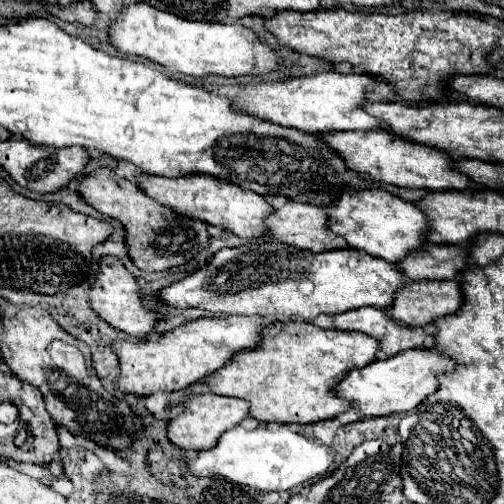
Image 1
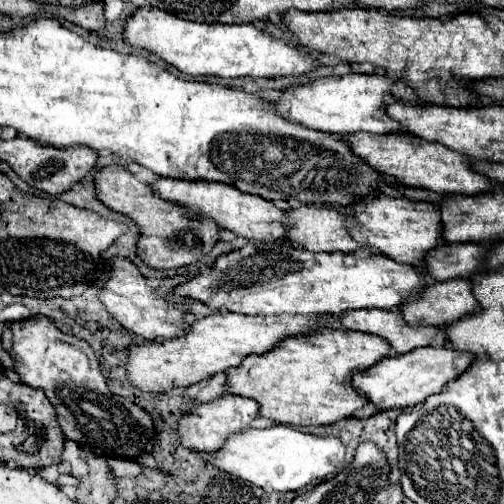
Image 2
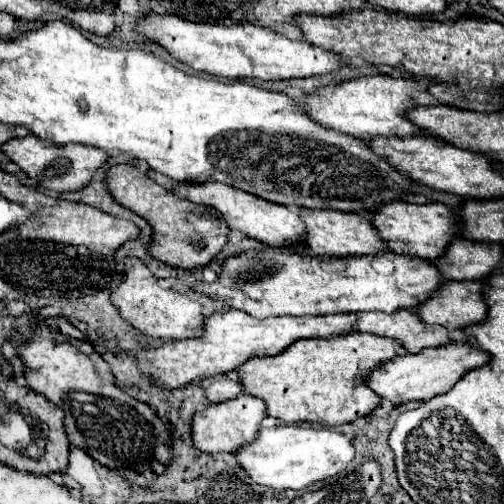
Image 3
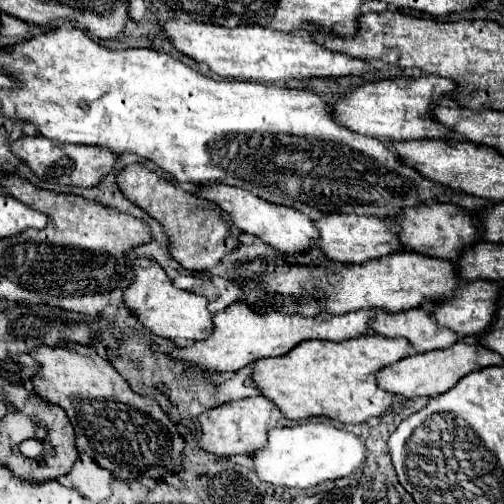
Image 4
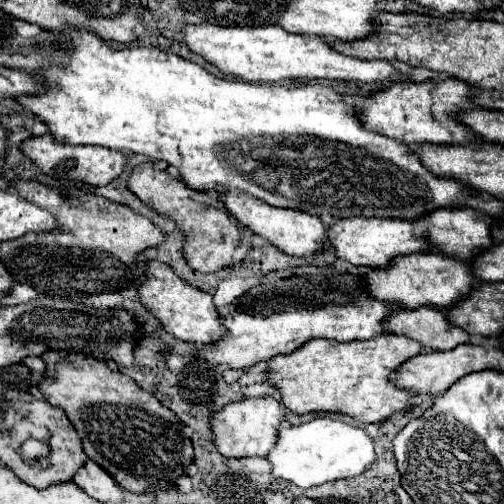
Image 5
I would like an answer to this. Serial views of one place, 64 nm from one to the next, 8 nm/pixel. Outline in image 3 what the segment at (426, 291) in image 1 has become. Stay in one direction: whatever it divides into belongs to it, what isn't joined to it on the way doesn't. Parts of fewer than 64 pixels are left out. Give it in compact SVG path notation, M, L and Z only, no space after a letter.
M448 282L436 296L428 298L422 306L416 306L416 312L426 324L440 324L450 332L478 324L488 312L486 302L482 300L482 282Z

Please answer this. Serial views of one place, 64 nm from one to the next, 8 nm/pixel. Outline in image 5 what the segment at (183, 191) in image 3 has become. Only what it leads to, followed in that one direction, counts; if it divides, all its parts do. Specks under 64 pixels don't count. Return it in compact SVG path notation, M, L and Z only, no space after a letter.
M220 192L218 194L220 200L224 202L224 206L228 208L228 212L248 230L252 230L254 234L266 238L270 244L274 244L278 250L290 254L290 256L312 256L316 254L320 248L328 248L328 240L326 240L326 226L322 220L318 220L316 216L308 214L308 212L300 212L300 210L284 210L284 208L276 208L270 204L264 204L262 200L256 200L254 196L248 196L246 192Z

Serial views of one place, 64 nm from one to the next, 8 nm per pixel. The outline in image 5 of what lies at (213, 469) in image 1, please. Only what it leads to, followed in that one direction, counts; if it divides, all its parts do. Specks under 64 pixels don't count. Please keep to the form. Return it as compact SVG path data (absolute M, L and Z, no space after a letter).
M314 418L300 426L280 428L276 448L272 448L266 460L272 464L270 474L274 478L292 482L300 488L312 488L330 480L362 474L374 462L374 442L364 430L342 420Z

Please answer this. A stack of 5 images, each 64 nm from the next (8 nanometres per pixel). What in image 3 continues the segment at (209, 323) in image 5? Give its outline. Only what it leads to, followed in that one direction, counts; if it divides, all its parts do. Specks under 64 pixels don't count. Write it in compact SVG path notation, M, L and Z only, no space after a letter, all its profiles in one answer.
M124 258L124 280L110 290L110 302L118 308L120 316L136 330L150 338L160 338L164 342L176 342L186 338L196 338L202 332L202 306L190 300L186 294L166 290L158 286L154 274L138 258Z

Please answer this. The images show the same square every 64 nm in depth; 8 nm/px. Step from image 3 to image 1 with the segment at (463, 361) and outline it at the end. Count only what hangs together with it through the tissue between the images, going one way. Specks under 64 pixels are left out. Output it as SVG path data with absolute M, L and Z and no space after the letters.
M426 348L404 350L392 358L374 360L364 368L352 370L340 382L340 388L334 388L334 394L340 396L342 400L348 400L352 408L358 410L360 420L372 416L390 416L416 408L426 396L436 392L438 376L452 368L454 368L452 360L436 354L434 350L426 350Z

